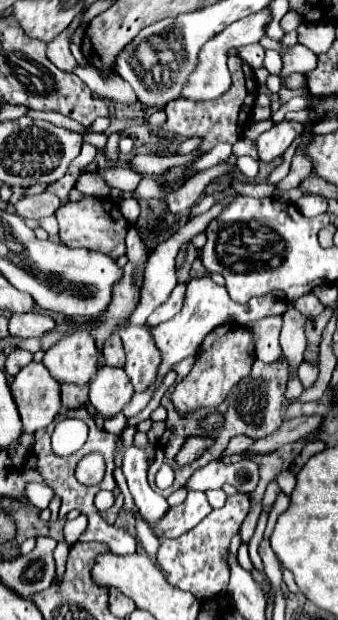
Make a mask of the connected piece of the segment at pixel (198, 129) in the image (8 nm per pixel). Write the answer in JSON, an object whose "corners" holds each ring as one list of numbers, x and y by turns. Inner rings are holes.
{"corners":[[230,55,228,69,232,73,232,87,224,95,220,95,218,99,212,99,212,101,176,99,176,101,168,103,168,107,166,107,168,121,162,125,162,129,184,135,184,137,196,137,196,135,204,137,204,143,200,145,200,149,204,153,208,149,212,149,216,143,226,143,226,141,236,143,242,137,242,131,244,131,248,117,252,113,252,107,254,107,256,81,252,75,252,67,242,57]]}

